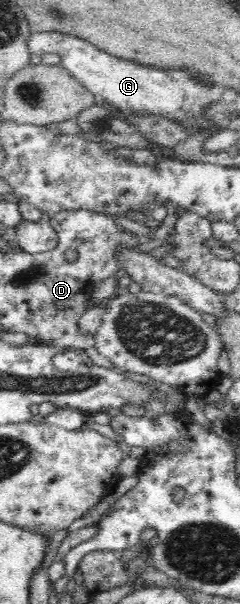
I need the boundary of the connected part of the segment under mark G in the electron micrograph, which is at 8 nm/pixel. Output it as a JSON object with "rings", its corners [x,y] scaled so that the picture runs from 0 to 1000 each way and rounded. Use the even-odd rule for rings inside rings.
{"rings":[[[204,50],[200,53],[129,55],[113,65],[125,88],[179,93],[188,88],[229,88],[254,96],[263,109],[346,144],[408,159],[413,166],[442,166],[479,177],[533,184],[617,184],[671,189],[708,199],[813,194],[879,174],[863,144],[796,131],[779,121],[754,118],[671,118],[638,109],[613,111],[579,101],[521,94],[454,91],[367,68],[292,55]]]}

